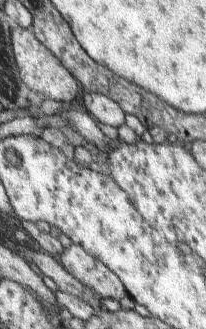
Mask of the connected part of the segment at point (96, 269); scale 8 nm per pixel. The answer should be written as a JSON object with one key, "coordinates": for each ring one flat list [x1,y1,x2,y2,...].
{"coordinates":[[72,242,64,248,58,258,70,275,80,279,80,283,96,291,100,297,120,301,124,296,129,296,124,282,101,259,96,259,84,247]]}

